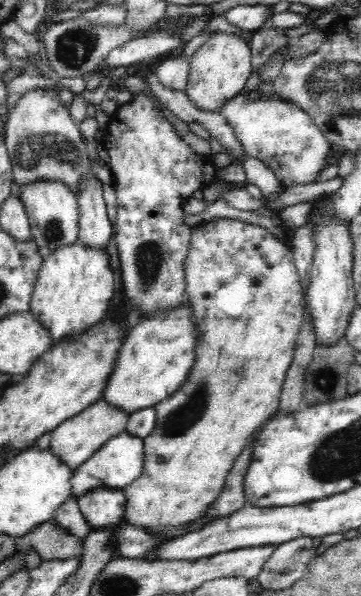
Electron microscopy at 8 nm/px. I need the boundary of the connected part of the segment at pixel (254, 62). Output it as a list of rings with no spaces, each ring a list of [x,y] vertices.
[[[309,21],[287,29],[263,28],[254,33],[250,48],[250,74],[259,73],[274,51],[286,45],[292,46],[300,36],[316,30],[315,21]]]

